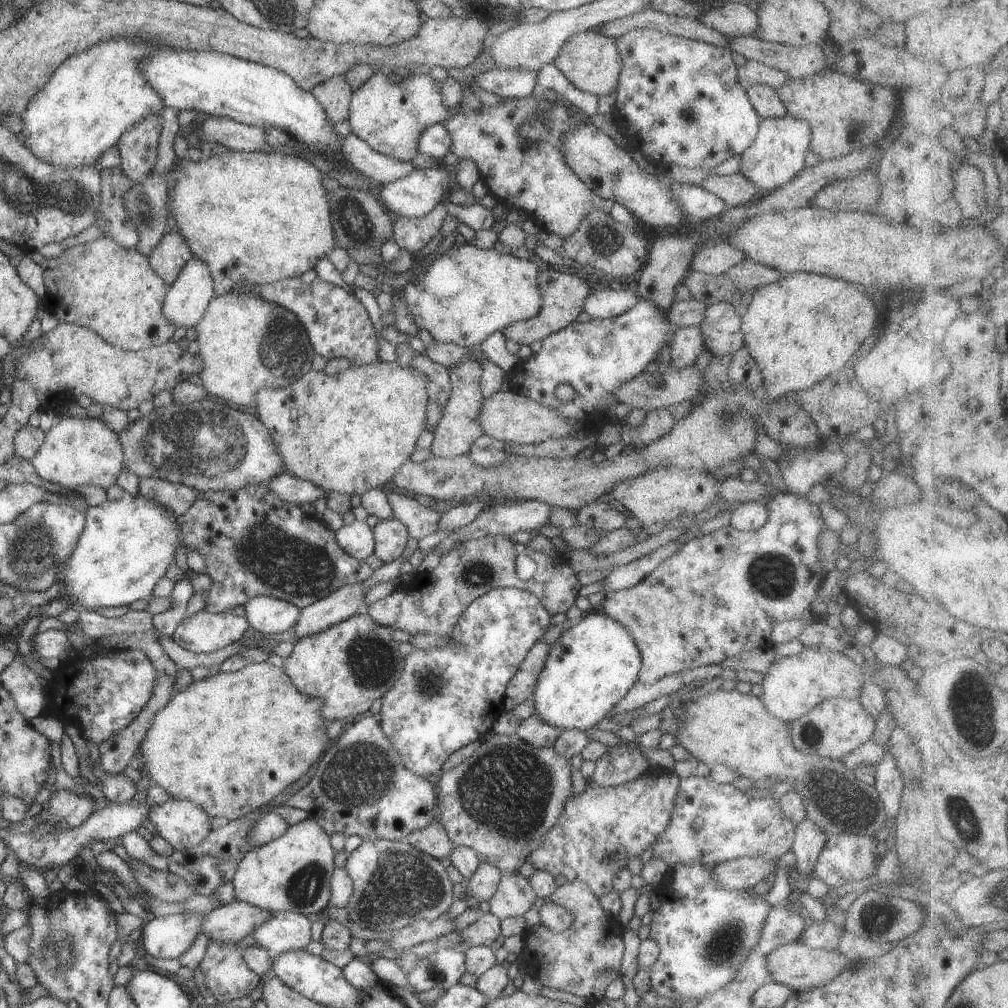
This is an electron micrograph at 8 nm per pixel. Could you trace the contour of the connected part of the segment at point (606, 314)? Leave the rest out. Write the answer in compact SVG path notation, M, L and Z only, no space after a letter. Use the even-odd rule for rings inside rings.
M611 286L605 290L591 290L584 302L583 311L591 318L610 319L631 310L639 300L633 290L623 292Z

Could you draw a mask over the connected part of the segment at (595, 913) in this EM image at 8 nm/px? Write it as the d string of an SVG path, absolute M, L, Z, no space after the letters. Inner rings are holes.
M567 881L566 884L557 888L557 890L547 898L537 897L532 907L523 915L526 919L526 928L523 932L523 941L525 942L524 954L528 963L536 968L536 976L542 982L544 987L550 989L562 990L568 993L579 995L585 1000L590 996L600 999L605 997L607 987L621 975L621 961L625 946L622 938L623 927L612 916L606 915L591 889L581 881ZM552 903L565 907L572 913L574 920L570 928L562 932L552 932L546 928L540 920L540 909L542 905Z

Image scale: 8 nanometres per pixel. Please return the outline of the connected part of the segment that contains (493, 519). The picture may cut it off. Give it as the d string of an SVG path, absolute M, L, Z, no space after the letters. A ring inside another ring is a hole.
M510 501L506 503L496 502L482 510L481 514L471 523L462 526L460 529L454 530L448 538L444 538L442 542L438 542L432 550L422 552L419 548L414 552L414 556L410 559L410 565L418 568L418 562L422 562L424 558L434 552L439 552L441 555L446 555L455 545L461 544L463 541L471 539L480 539L484 536L506 536L513 535L519 531L537 532L541 526L549 524L551 517L551 508L539 501Z

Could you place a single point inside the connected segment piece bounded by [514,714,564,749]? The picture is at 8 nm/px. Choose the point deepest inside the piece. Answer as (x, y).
(534, 732)

